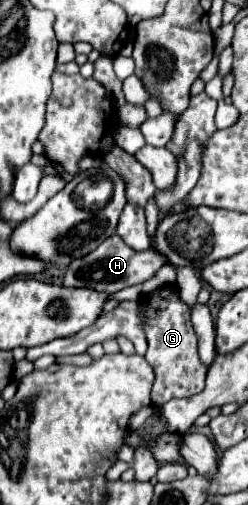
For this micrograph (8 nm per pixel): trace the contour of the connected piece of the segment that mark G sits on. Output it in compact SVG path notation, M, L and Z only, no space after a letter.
M161 285L151 293L143 293L139 299L139 313L143 315L145 323L143 323L143 331L147 335L147 353L145 359L147 363L153 367L155 371L155 383L153 383L153 393L151 393L151 403L155 407L161 407L161 403L167 403L169 399L175 397L193 397L197 393L203 391L205 387L205 375L207 375L207 365L199 359L199 351L197 351L197 333L193 329L191 323L191 309L189 305L185 305L179 297L179 289L177 285Z

